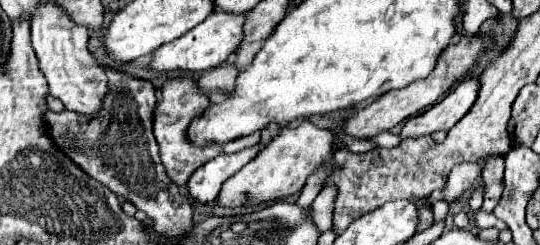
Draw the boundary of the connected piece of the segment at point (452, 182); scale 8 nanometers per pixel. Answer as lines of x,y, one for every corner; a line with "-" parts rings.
483,156
475,162
465,162
465,164
459,164
451,170
449,174
449,182
447,182
447,188
441,192
433,192
429,198
423,200
423,204
427,206
433,206
437,200
443,200
443,202
455,202
459,200
469,188
473,188
473,184
481,178
481,172
483,172
483,166
489,158
503,158
503,156

